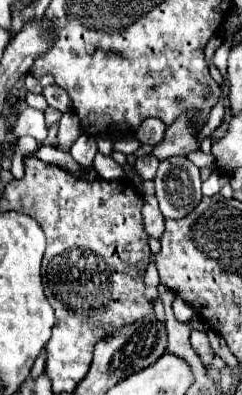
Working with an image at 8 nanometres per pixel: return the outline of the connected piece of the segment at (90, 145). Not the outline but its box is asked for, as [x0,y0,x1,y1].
[71,135,97,167]

